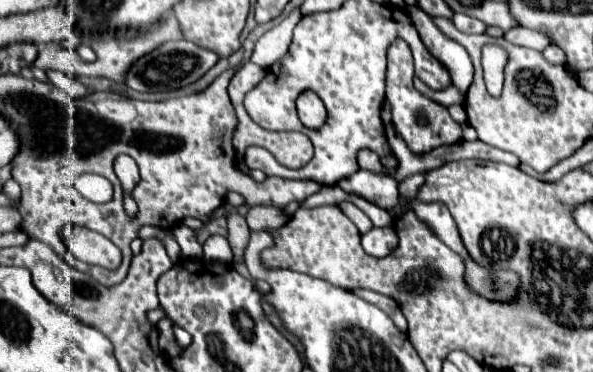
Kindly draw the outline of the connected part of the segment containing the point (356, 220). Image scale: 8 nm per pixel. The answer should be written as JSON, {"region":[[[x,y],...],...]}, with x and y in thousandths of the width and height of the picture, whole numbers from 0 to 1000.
{"region":[[[575,543],[572,559],[575,559],[575,565],[585,575],[585,586],[605,613],[609,629],[616,629],[616,624],[622,624],[622,618],[629,613],[626,591],[622,591],[622,586],[616,581],[616,570],[609,570],[599,548],[592,548],[592,543]]]}

